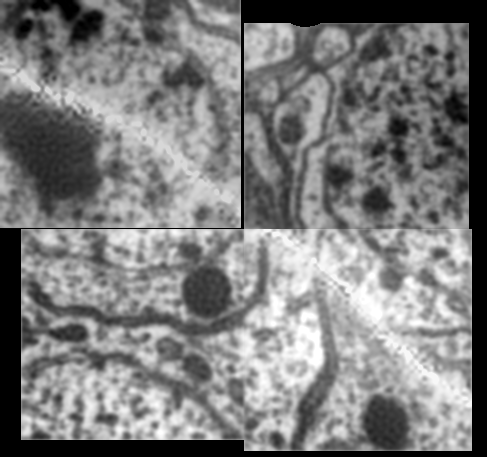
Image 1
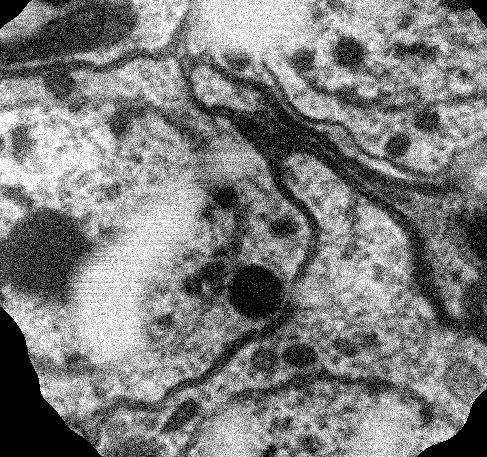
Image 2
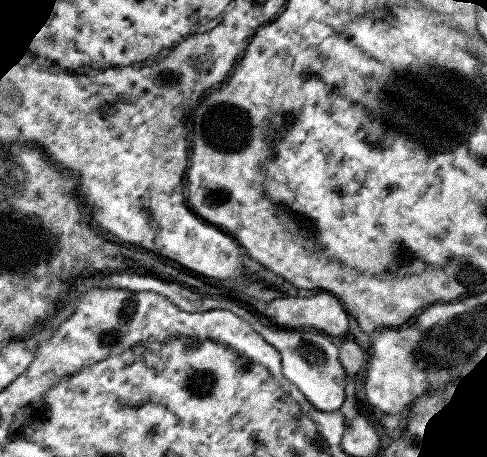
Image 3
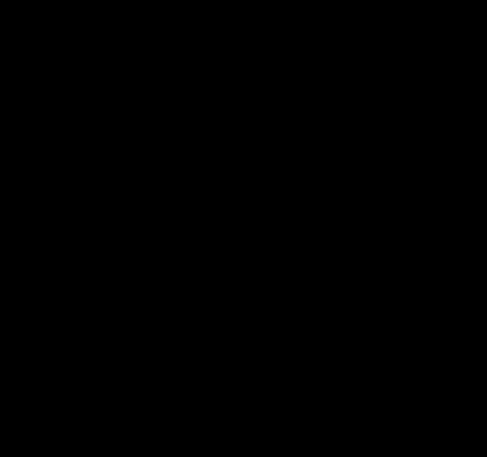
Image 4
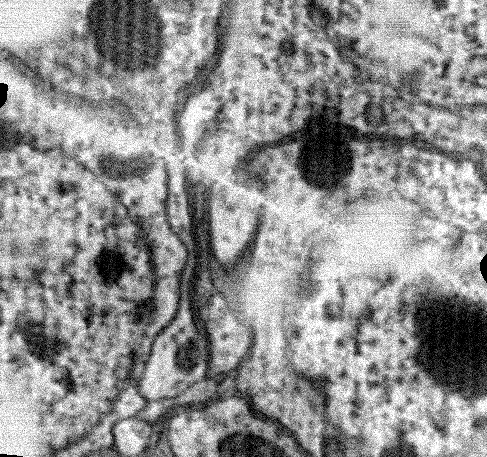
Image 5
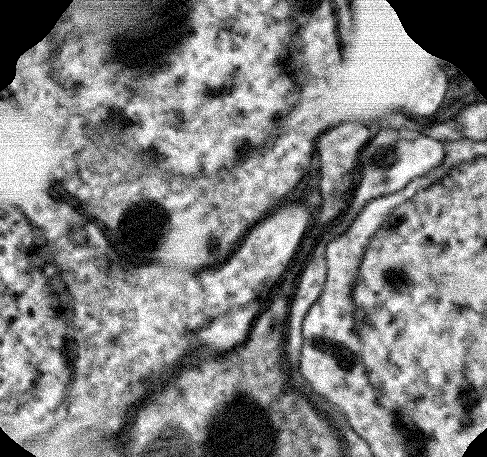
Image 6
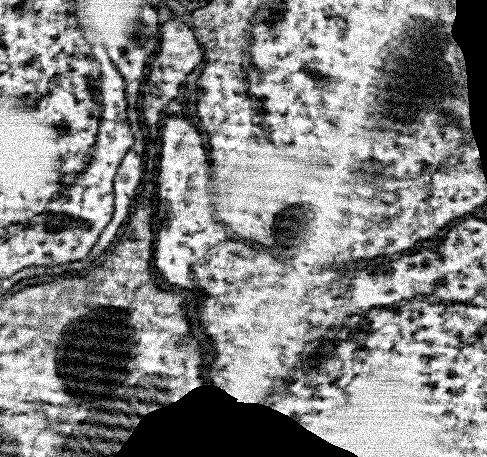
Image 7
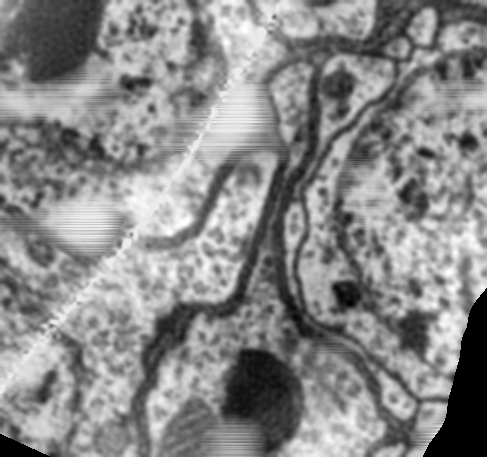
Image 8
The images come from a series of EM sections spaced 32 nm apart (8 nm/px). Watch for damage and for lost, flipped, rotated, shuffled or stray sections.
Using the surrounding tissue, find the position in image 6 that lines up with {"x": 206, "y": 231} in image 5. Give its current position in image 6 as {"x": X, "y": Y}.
{"x": 298, "y": 253}

